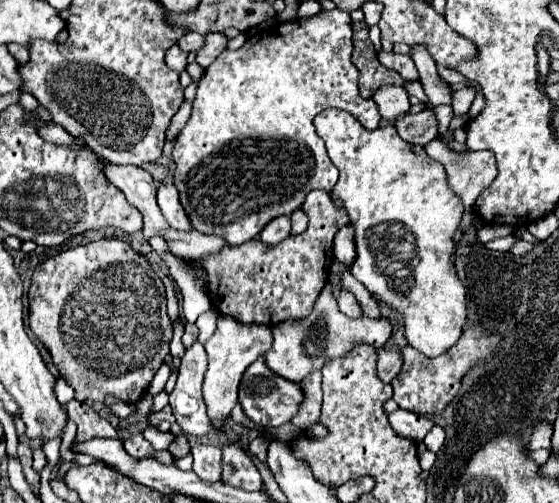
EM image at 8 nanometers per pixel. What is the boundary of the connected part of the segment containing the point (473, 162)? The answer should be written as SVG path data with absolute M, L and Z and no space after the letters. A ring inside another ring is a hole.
M435 138L425 146L425 152L445 166L449 188L453 188L465 208L473 208L481 190L491 186L497 176L496 159L489 150L465 150L465 154L457 156L447 144Z

